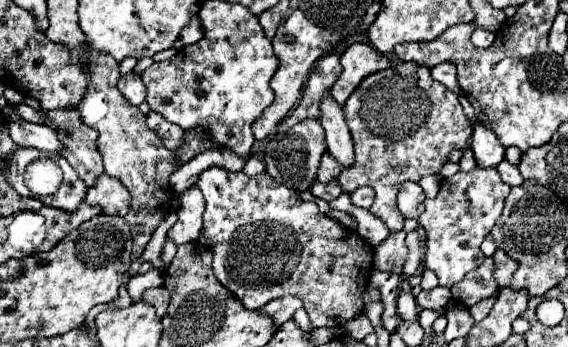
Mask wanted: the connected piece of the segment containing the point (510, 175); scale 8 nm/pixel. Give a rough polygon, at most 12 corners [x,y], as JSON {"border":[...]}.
{"border":[[507,159],[497,165],[507,185],[523,183],[519,167]]}

